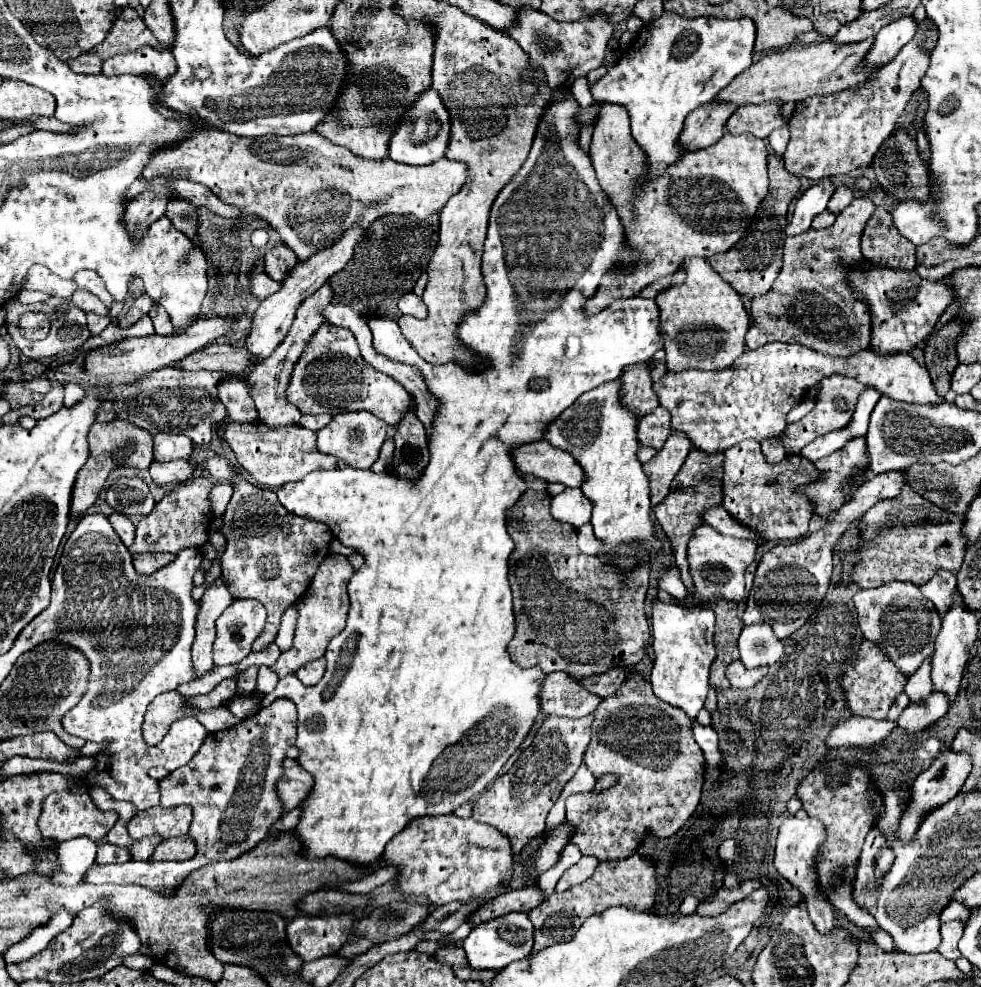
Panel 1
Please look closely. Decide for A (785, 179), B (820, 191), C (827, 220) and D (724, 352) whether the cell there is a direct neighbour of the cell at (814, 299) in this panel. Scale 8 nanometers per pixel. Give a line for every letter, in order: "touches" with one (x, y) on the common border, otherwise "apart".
A: touches (777, 274)
B: touches (798, 233)
C: touches (824, 227)
D: touches (749, 326)

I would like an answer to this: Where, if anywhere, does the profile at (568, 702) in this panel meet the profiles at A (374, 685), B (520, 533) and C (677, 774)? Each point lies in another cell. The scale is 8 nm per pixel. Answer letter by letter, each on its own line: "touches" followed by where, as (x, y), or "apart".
A: touches (539, 690)
B: touches (564, 672)
C: touches (596, 706)

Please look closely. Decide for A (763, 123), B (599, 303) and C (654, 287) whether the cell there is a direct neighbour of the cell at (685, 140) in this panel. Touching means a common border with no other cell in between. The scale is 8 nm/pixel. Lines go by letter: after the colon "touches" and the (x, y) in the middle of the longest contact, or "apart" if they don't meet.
A: touches (729, 117)
B: touches (707, 146)
C: apart

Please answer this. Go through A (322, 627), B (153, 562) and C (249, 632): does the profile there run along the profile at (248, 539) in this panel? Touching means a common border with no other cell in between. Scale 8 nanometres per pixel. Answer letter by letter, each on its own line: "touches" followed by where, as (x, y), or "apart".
A: touches (312, 579)
B: apart
C: touches (266, 615)

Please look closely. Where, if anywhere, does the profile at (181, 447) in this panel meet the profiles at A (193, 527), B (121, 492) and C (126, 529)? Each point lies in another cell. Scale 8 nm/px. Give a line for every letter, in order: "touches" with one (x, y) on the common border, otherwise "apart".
A: apart
B: apart
C: apart

